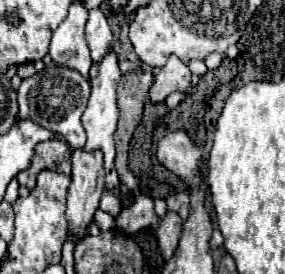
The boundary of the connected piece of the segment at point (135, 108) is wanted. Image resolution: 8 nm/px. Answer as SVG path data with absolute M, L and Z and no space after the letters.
M146 68L142 72L126 72L118 82L118 108L120 120L118 130L114 134L116 140L116 170L120 174L120 182L128 190L138 190L138 180L128 167L129 144L140 118L142 108L148 98L148 88L152 86L154 76Z

